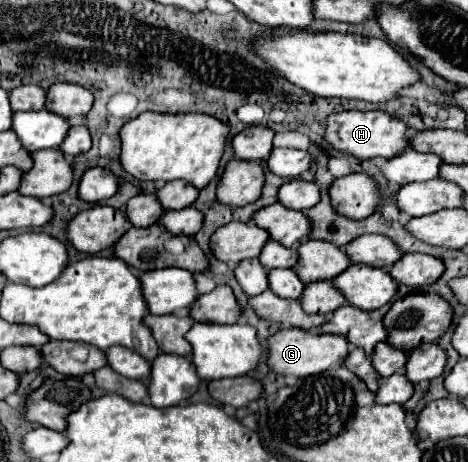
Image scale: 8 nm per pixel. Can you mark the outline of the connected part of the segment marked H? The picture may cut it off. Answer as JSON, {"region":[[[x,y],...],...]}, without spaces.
{"region":[[[342,111],[342,113],[336,113],[336,115],[330,115],[328,121],[326,121],[326,133],[324,133],[324,139],[344,151],[344,153],[350,153],[358,159],[374,159],[374,157],[384,157],[384,159],[392,159],[392,155],[400,155],[400,151],[408,149],[410,147],[410,141],[412,141],[412,129],[384,113],[384,111]]]}

